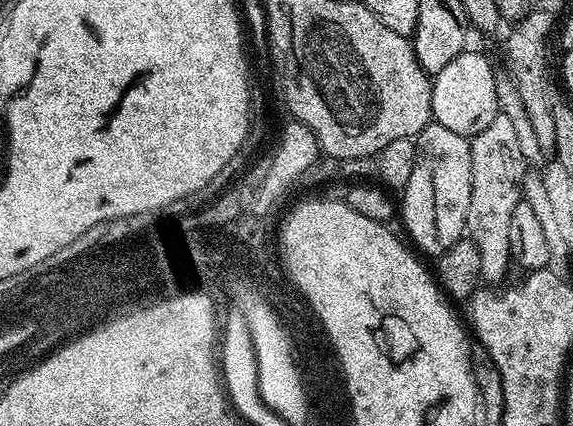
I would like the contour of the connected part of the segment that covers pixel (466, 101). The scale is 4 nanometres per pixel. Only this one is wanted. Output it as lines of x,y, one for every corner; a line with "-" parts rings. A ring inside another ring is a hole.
465,49
460,55
453,57
453,61
449,61
449,65
441,69
441,73
433,76
431,84
431,114
434,122
445,125
445,129
453,129
453,133
461,133
468,137
481,133
481,129
486,129
489,121
493,121
493,117
500,114
494,85
496,68
491,68
490,61
481,52
471,50

